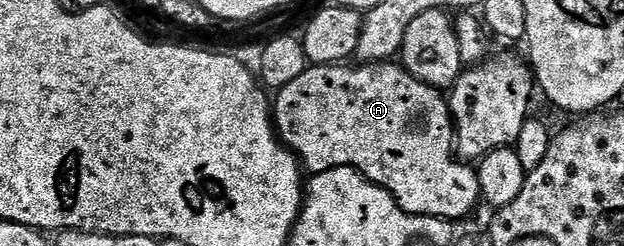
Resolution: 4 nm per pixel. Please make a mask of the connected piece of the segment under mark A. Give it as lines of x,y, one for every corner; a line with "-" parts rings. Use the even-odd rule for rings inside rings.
391,60
388,62
367,62
365,64
354,64
354,67
350,67
350,64
335,64
332,66
315,66
313,64
307,65
304,72
300,72
300,76
296,76
296,80
292,80
292,84
288,84
283,90
277,91
272,98
272,117
274,120
274,128
278,131
278,137
286,143
294,152
294,157
298,159
299,163
311,175
319,174
320,172
328,172
332,168
340,168
341,166
350,166
353,170
359,170
366,179
370,182
376,183
377,186
382,186
390,193
398,202
398,207
404,211
405,214
423,214
429,218
444,218
447,220
459,220
458,218
466,218
473,212
477,206
480,206
482,202
482,193
480,192
480,180
478,179
477,169
473,165
467,164
465,161
459,160
456,157
456,135
454,132
454,117
450,114
450,103
447,95
441,90
437,90
434,86
430,86
427,82
421,82
420,79
412,77
411,74
406,71
405,66
399,64
397,61

